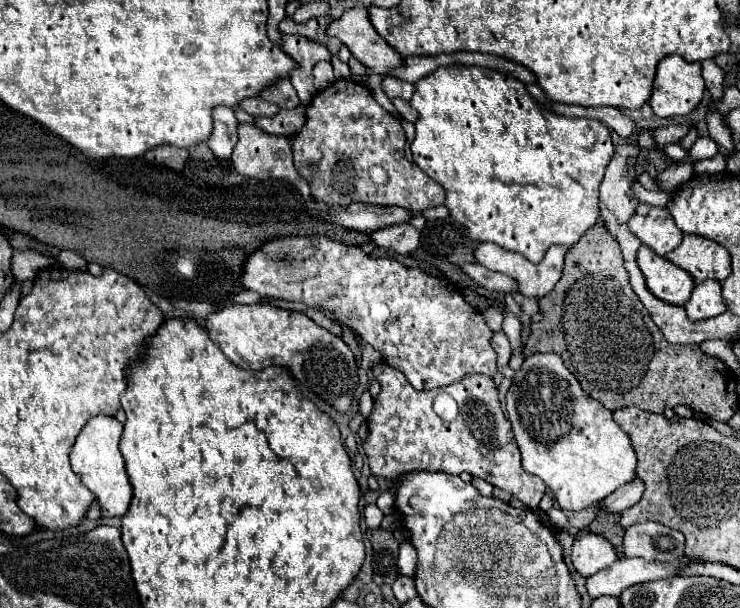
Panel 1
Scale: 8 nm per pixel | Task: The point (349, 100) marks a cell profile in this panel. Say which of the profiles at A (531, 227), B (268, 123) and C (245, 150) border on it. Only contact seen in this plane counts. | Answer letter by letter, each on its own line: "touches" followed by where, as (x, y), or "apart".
A: touches (432, 180)
B: touches (304, 121)
C: touches (298, 173)

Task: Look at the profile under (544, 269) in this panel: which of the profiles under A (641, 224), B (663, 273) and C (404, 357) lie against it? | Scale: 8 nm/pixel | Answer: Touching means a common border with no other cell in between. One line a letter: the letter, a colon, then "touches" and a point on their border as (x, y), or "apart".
A: apart
B: apart
C: apart

